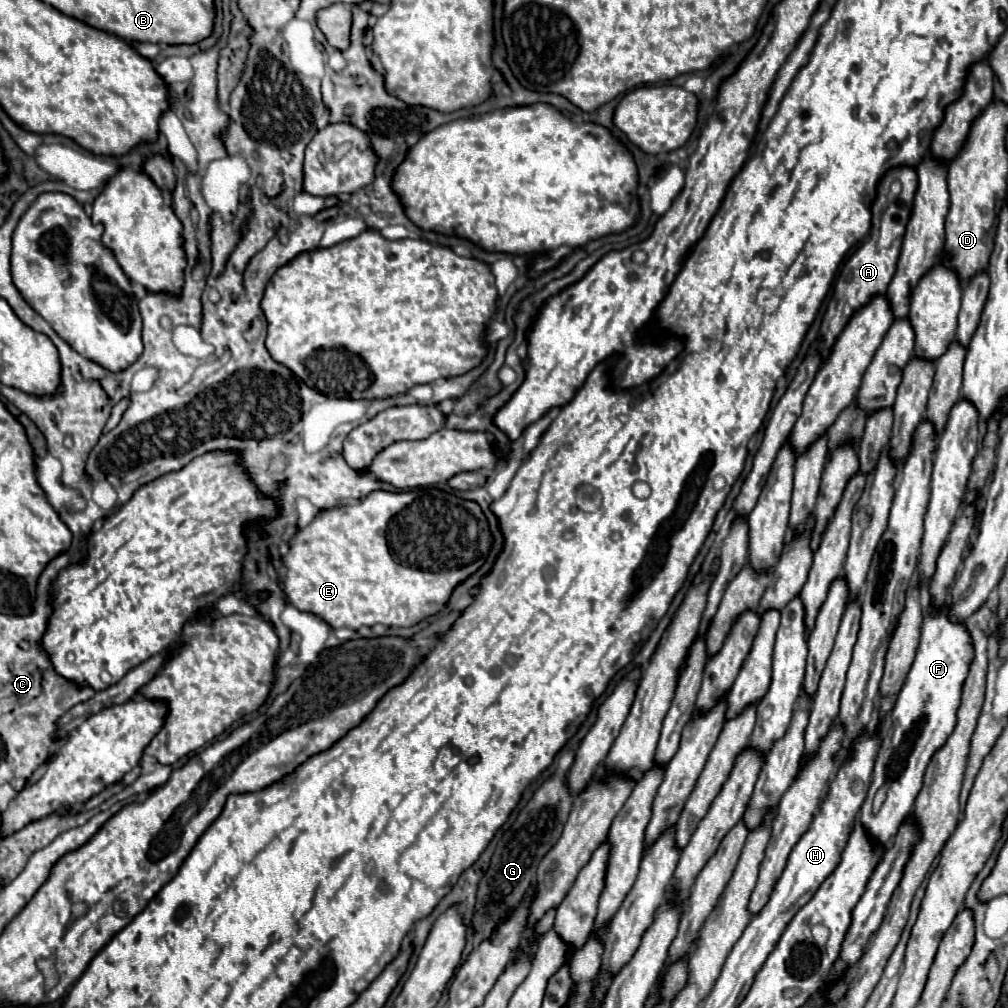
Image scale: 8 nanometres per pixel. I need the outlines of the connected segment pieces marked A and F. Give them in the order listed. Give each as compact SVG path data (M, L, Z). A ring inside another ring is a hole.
M897 166L891 168L879 182L877 186L877 196L875 202L871 206L873 212L873 226L869 232L869 240L865 242L863 248L859 248L843 266L843 270L839 272L839 278L835 282L835 292L833 298L827 304L827 312L823 316L823 324L821 324L821 338L825 338L825 342L829 342L829 348L835 344L839 332L845 328L845 324L849 322L849 318L853 316L853 312L857 312L865 302L871 300L871 296L881 294L887 290L893 274L895 274L895 266L897 266L897 258L899 258L899 250L901 250L901 242L903 242L903 234L905 234L905 222L909 220L909 210L913 204L913 190L917 188L917 174L913 174L911 166ZM893 180L901 180L903 184L903 192L899 194L897 202L887 202L887 194L889 194L889 186Z
M925 602L925 618L921 626L917 656L891 710L887 722L887 728L891 730L889 734L885 734L885 742L877 754L873 786L869 786L869 798L865 798L865 806L861 808L861 818L869 818L869 824L865 824L865 832L869 834L873 846L885 846L887 842L891 842L897 826L915 804L915 798L923 786L923 774L929 758L945 744L945 740L953 732L957 722L955 712L961 702L961 686L969 672L971 658L973 646L969 642L969 632L965 630L965 626L953 624L949 620L947 606L943 606L941 610L933 610L933 606ZM879 788L887 790L887 798L877 816L873 816L871 804Z

